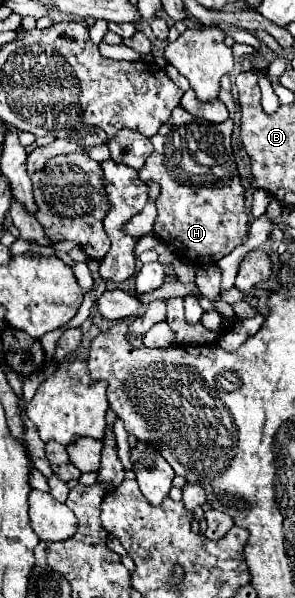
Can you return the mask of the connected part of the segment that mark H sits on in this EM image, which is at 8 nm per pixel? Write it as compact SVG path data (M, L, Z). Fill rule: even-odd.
M183 107L173 109L169 121L151 137L153 153L139 171L141 181L155 181L161 187L155 199L157 219L153 231L173 245L177 257L191 263L215 263L247 237L245 189L231 151L233 121L219 125L197 119Z

